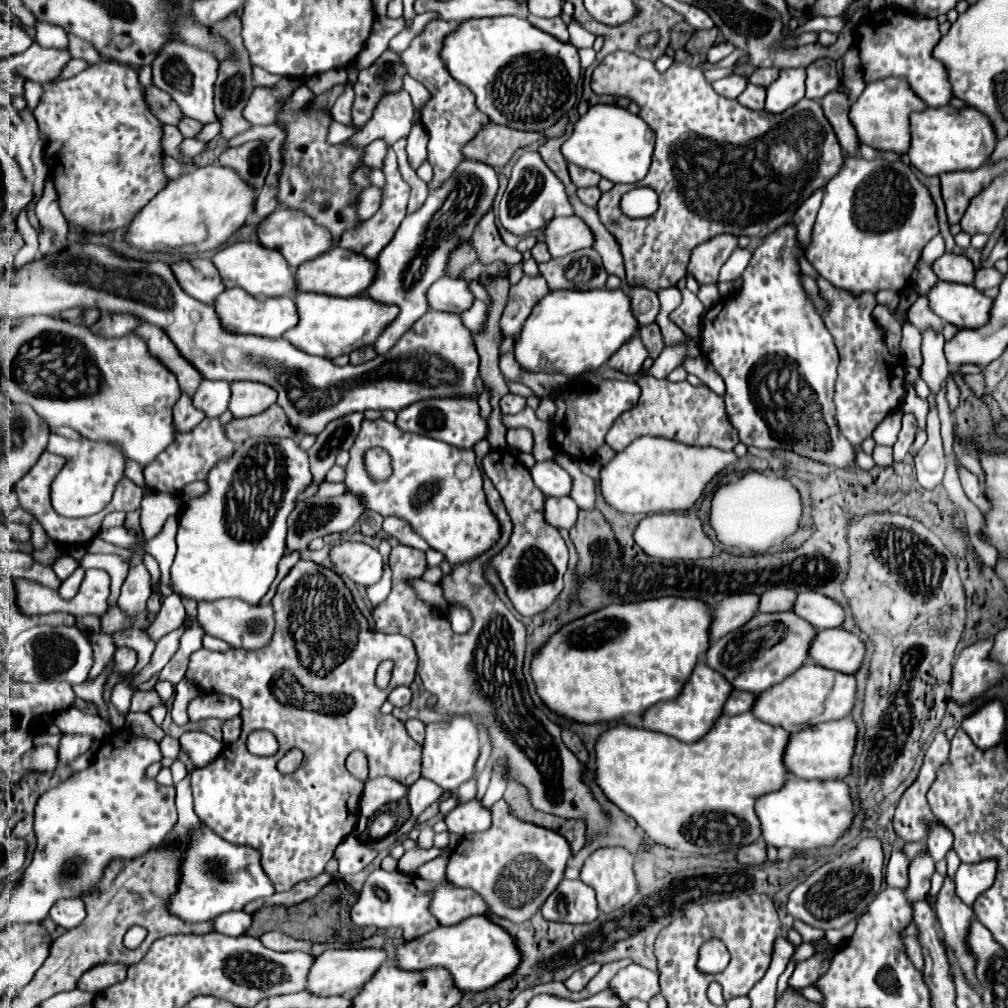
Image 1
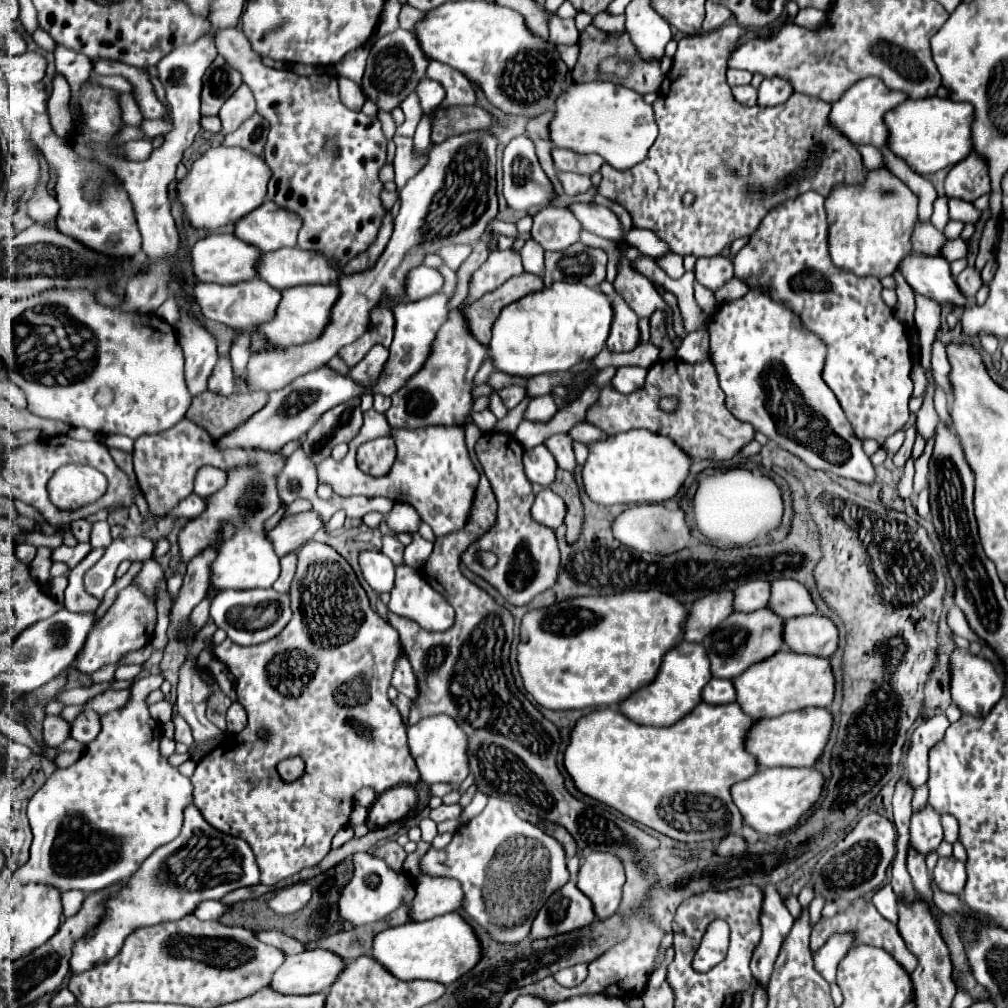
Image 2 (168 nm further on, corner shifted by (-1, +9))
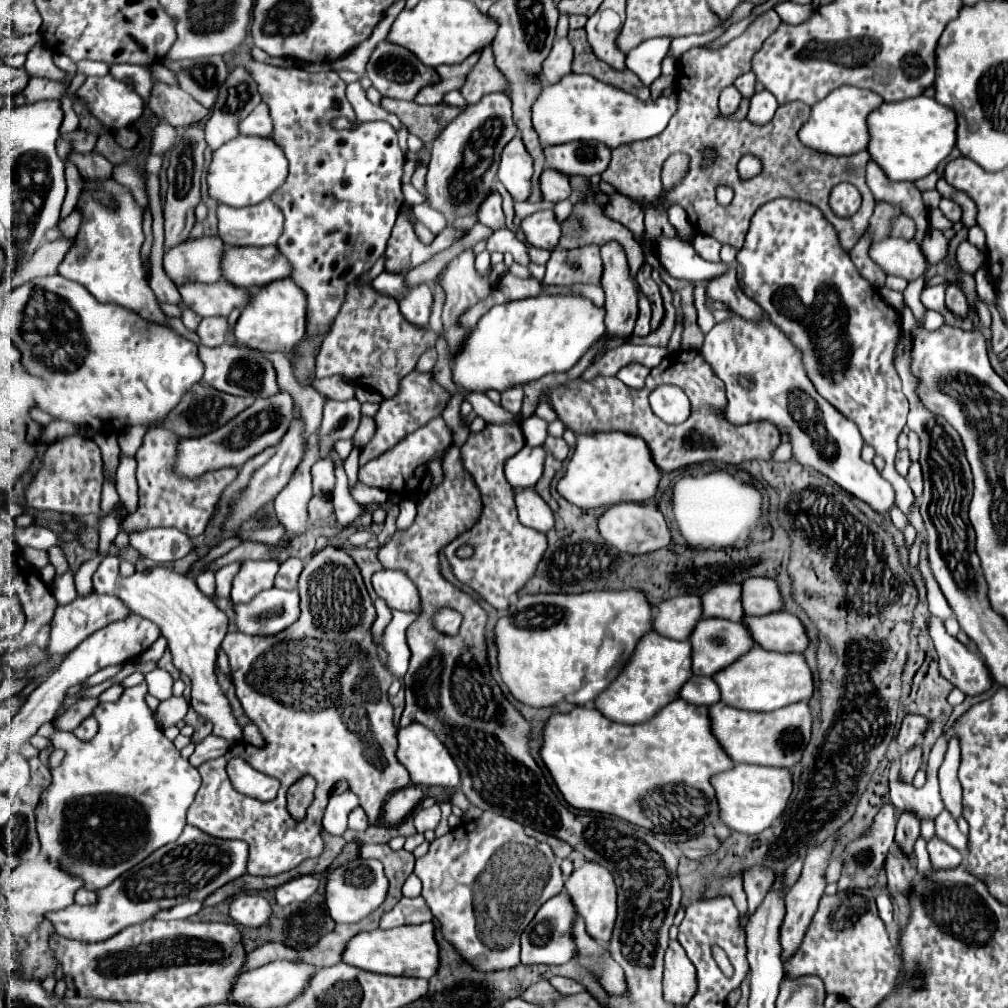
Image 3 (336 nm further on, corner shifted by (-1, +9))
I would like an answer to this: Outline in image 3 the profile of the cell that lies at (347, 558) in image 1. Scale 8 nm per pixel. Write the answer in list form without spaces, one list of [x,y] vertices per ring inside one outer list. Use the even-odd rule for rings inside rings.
[[[380,569],[372,575],[372,585],[378,597],[384,599],[390,609],[418,611],[420,595],[414,583],[406,577],[406,573],[392,571],[392,569]]]

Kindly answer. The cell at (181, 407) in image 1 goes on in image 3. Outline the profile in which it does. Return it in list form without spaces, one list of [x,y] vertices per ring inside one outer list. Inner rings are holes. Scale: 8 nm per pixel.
[[[214,317],[202,319],[202,323],[196,329],[196,335],[200,337],[200,345],[204,345],[204,347],[222,345],[226,333],[228,333],[226,319],[214,319]]]

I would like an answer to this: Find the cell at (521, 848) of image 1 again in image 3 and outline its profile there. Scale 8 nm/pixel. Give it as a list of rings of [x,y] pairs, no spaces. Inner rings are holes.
[[[484,811],[482,817],[462,823],[446,835],[434,839],[426,855],[416,859],[414,873],[422,881],[422,897],[432,909],[444,937],[482,971],[510,969],[520,963],[520,935],[534,919],[536,911],[564,887],[564,877],[548,843],[540,843],[524,833],[524,827],[500,813]]]

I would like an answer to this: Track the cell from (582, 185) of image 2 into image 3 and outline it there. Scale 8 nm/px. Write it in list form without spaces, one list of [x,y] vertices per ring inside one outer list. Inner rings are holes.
[[[544,171],[542,179],[540,179],[540,187],[542,187],[542,195],[546,201],[564,201],[570,197],[572,193],[572,185],[570,185],[570,177],[562,175],[560,171]]]

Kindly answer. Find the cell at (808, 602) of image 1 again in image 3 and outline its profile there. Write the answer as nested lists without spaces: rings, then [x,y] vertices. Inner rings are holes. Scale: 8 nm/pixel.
[[[754,577],[744,581],[742,603],[746,607],[748,617],[768,615],[784,609],[784,597],[778,589],[778,583],[766,577]]]

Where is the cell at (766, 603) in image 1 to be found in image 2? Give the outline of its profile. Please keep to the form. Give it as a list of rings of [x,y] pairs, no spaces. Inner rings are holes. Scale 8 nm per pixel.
[[[754,579],[734,589],[734,611],[758,611],[768,605],[770,583],[762,579]]]

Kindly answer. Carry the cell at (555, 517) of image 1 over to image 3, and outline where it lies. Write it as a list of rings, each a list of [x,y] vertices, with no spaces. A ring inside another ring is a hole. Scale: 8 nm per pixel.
[[[524,489],[516,493],[516,507],[522,525],[542,533],[548,533],[554,527],[554,513],[548,503],[536,493],[536,489]]]

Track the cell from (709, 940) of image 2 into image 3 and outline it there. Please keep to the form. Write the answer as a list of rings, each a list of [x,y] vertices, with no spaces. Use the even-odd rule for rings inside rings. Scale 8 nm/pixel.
[[[670,941],[664,961],[664,999],[670,1005],[684,1007],[694,997],[694,965],[678,941]]]

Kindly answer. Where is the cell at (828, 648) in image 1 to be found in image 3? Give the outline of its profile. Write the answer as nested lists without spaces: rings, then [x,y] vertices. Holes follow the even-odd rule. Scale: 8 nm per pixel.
[[[786,611],[764,617],[746,615],[744,623],[750,627],[750,631],[754,631],[754,639],[758,639],[758,645],[768,651],[804,653],[810,643],[802,621]]]

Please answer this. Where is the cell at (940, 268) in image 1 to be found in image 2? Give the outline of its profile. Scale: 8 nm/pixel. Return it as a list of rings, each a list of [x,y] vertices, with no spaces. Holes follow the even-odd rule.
[[[916,221],[914,237],[912,237],[912,251],[920,255],[940,255],[940,247],[944,245],[946,237],[938,231],[930,221]]]

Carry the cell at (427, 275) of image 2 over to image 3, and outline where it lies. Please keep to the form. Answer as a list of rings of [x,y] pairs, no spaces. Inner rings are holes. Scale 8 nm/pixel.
[[[382,271],[374,281],[372,287],[384,295],[390,297],[400,297],[406,291],[406,277],[402,273],[390,273],[390,271]]]

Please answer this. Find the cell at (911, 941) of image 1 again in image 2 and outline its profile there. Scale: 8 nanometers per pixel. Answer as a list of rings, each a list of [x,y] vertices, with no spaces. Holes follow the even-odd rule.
[[[856,899],[850,907],[838,911],[834,917],[820,917],[820,921],[814,925],[812,935],[810,935],[810,951],[816,953],[828,941],[828,937],[834,935],[834,933],[854,933],[854,947],[858,947],[858,945],[872,945],[872,947],[882,947],[884,951],[890,951],[890,955],[894,955],[894,959],[904,967],[906,973],[914,971],[914,967],[918,963],[916,957],[906,949],[906,945],[904,945],[904,941],[902,941],[896,925],[890,923],[890,921],[886,921],[872,907],[872,903],[868,903],[866,899]]]

